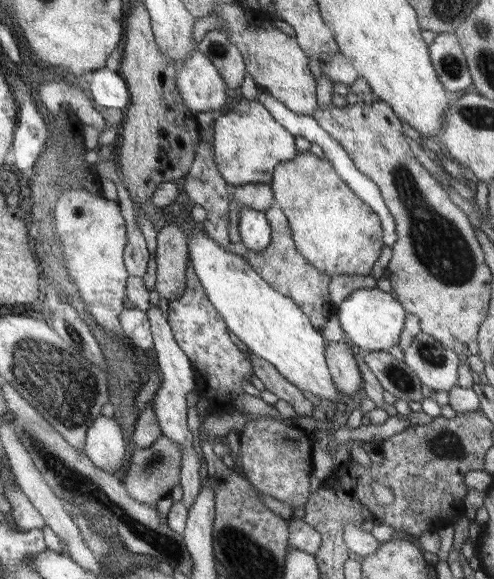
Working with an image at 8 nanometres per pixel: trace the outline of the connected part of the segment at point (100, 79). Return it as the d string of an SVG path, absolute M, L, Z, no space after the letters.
M103 67L92 70L86 77L89 80L89 96L94 104L124 110L129 101L129 92L123 78L116 71Z

